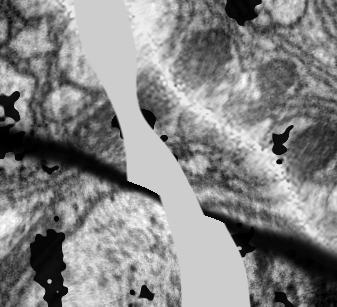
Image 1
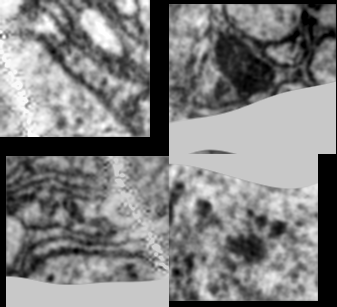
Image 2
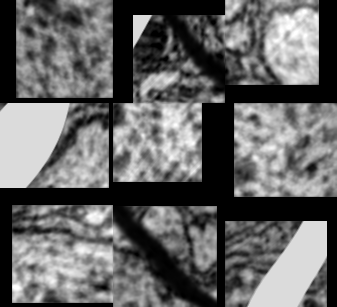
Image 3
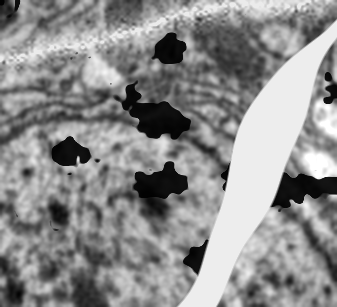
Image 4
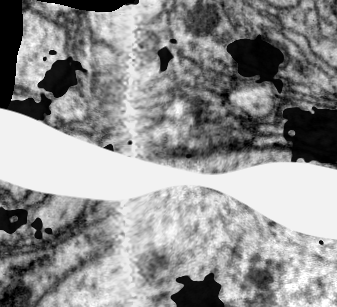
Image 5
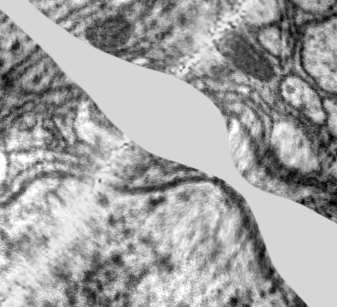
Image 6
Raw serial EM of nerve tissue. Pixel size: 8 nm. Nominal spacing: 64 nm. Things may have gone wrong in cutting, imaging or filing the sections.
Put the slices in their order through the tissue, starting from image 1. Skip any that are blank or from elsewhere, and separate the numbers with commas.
1, 5, 4, 6, 2, 3

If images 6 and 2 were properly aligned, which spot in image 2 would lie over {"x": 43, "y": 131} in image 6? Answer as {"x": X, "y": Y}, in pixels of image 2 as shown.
{"x": 64, "y": 209}

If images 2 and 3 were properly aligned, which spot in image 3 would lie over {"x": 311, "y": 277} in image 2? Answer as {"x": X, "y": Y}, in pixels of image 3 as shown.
{"x": 168, "y": 139}

